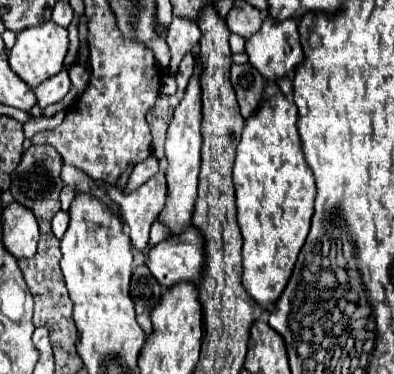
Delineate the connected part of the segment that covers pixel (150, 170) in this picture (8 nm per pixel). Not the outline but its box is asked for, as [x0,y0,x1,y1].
[122,155,158,193]

